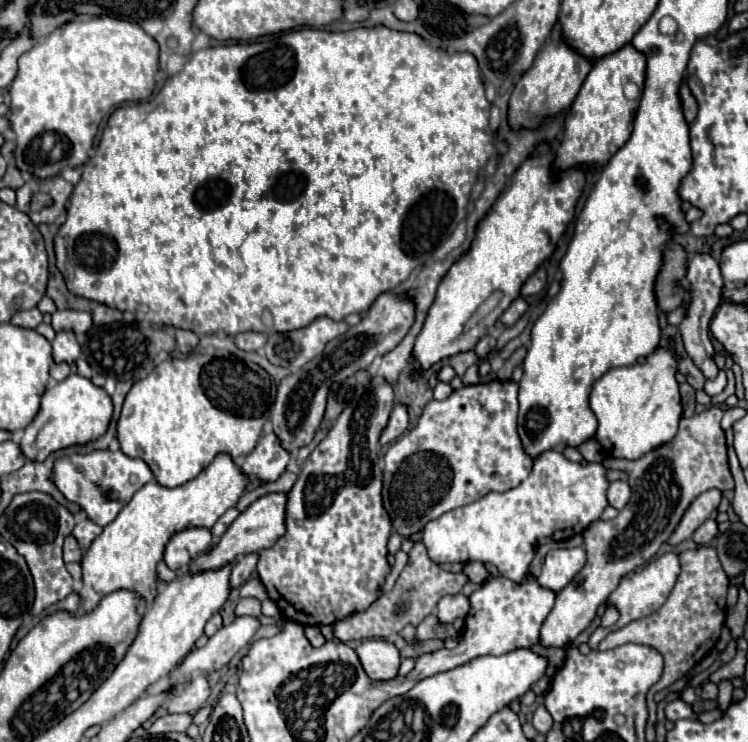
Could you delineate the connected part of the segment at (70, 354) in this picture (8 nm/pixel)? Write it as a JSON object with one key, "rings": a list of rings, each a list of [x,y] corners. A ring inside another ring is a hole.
{"rings":[[[74,331],[56,333],[56,339],[52,341],[52,349],[54,349],[54,361],[56,363],[60,363],[60,361],[74,363],[80,357],[80,353],[82,353]]]}

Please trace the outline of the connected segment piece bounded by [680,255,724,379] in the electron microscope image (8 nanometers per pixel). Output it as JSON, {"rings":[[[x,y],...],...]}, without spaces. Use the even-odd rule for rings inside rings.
{"rings":[[[696,255],[692,261],[690,261],[690,267],[688,267],[688,287],[690,287],[690,293],[692,293],[692,307],[688,311],[688,317],[684,317],[684,321],[680,323],[680,335],[684,339],[684,347],[686,347],[686,353],[692,357],[692,361],[702,369],[702,373],[706,375],[706,379],[712,379],[718,375],[718,367],[714,363],[714,347],[710,343],[710,333],[708,333],[708,325],[710,325],[710,319],[716,311],[716,307],[720,305],[720,295],[722,295],[722,287],[724,287],[724,281],[722,281],[722,275],[720,275],[720,267],[718,263],[710,257],[710,255]]]}

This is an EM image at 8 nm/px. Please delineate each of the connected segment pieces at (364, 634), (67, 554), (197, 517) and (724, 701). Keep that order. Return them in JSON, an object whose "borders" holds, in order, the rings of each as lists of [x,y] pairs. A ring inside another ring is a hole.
{"borders":[[[[416,543],[408,551],[408,562],[394,589],[384,593],[382,597],[368,607],[368,611],[362,611],[360,615],[354,615],[352,619],[346,619],[344,623],[336,623],[336,637],[344,643],[358,641],[358,639],[390,639],[396,633],[400,633],[408,623],[418,625],[426,615],[430,615],[444,595],[460,593],[460,589],[468,583],[468,577],[464,573],[448,573],[440,569],[426,553],[426,547],[422,543]]],[[[72,535],[66,537],[66,541],[64,541],[64,561],[70,563],[70,561],[80,561],[80,559],[82,559],[82,549],[78,547],[76,539]]],[[[228,453],[216,455],[216,459],[200,471],[200,475],[196,475],[184,485],[168,489],[158,485],[156,481],[146,483],[130,499],[130,503],[122,507],[118,517],[104,527],[104,531],[86,551],[82,559],[82,609],[92,611],[106,593],[118,589],[132,589],[148,603],[152,603],[158,589],[156,563],[164,557],[164,547],[168,539],[186,527],[210,529],[226,509],[236,507],[246,487],[248,475],[240,471],[236,461]]],[[[722,681],[718,687],[720,687],[720,693],[718,693],[716,701],[718,701],[720,711],[726,711],[732,701],[732,681]]]]}

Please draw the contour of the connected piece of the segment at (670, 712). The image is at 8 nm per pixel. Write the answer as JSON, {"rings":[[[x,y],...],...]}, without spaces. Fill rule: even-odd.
{"rings":[[[676,699],[676,701],[670,701],[666,707],[664,707],[664,713],[666,713],[666,719],[670,721],[678,721],[678,719],[690,719],[694,713],[692,713],[692,707],[688,703],[684,703],[682,699]]]}

